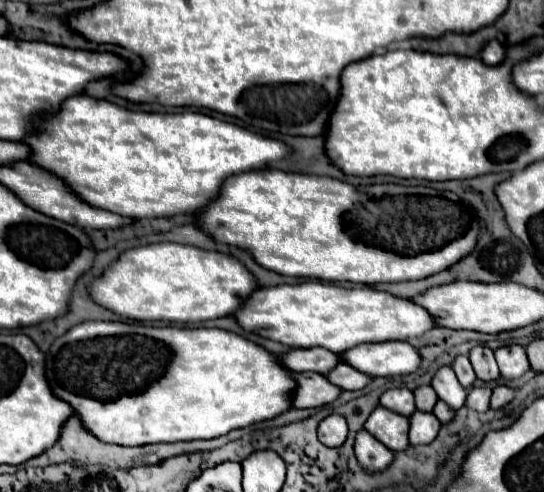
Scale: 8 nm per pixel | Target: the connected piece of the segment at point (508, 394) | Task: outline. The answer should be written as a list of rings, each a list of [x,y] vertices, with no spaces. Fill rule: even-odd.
[[[498,385],[492,393],[492,401],[490,401],[490,407],[492,409],[502,409],[504,405],[508,405],[514,397],[514,389],[506,387],[506,385]]]

